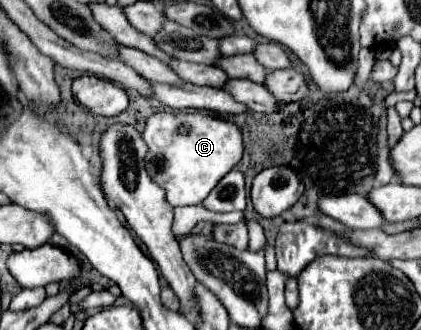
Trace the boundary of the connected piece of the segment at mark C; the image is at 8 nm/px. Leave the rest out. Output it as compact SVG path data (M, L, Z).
M160 112L146 120L144 142L148 144L148 174L166 190L170 206L200 204L210 190L242 158L242 134L232 122L218 120L210 114L168 114Z

